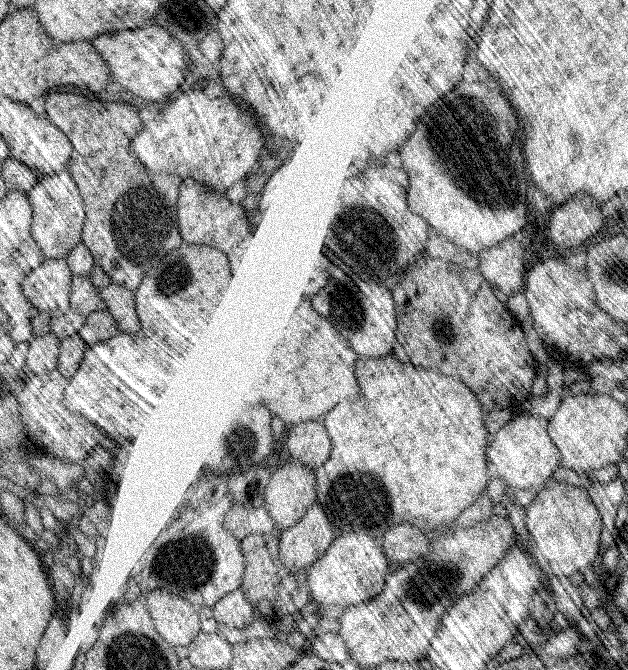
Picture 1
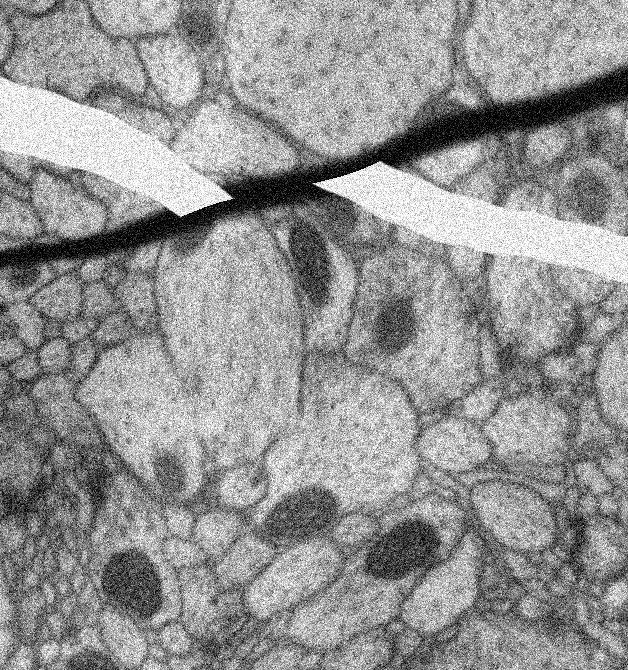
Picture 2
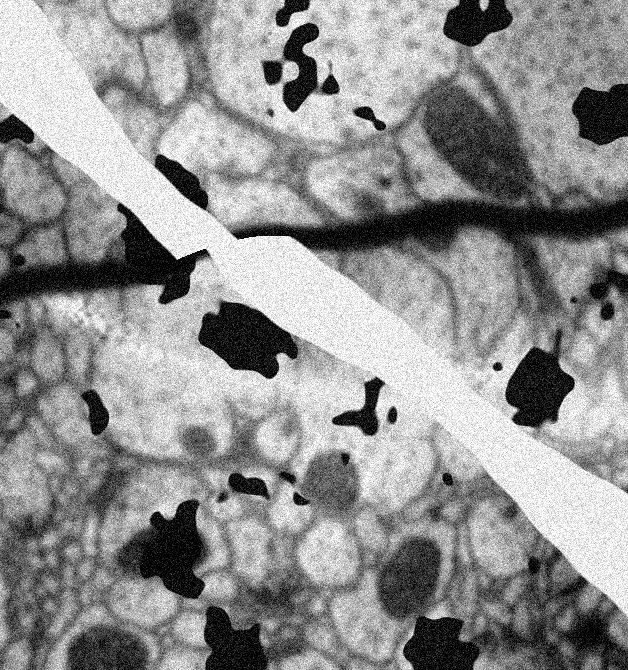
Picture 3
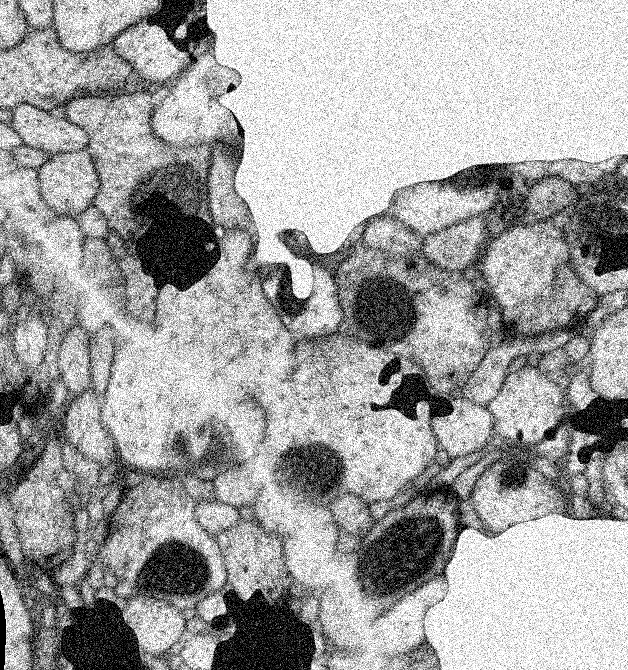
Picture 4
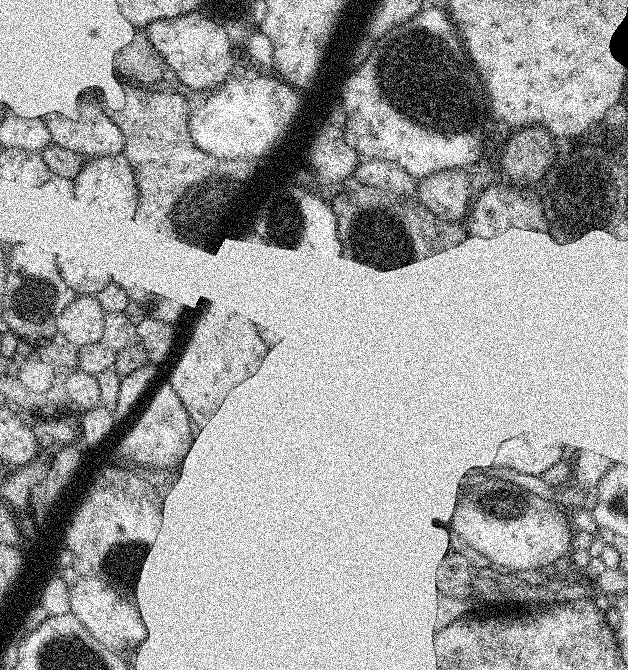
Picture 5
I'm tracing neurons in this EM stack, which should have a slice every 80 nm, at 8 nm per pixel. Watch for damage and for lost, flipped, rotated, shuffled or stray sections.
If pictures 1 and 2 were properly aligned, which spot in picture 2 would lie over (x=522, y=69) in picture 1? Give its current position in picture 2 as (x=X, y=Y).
(x=504, y=82)

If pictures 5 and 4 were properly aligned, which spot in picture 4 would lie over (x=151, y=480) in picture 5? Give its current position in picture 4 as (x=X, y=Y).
(x=174, y=479)

